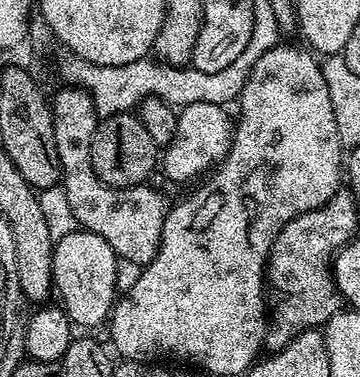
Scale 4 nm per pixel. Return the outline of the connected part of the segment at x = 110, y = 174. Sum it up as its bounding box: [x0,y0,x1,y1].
[91,112,159,189]

